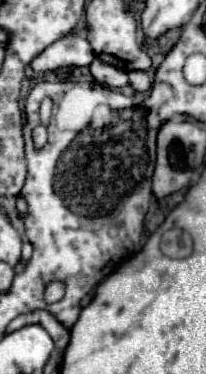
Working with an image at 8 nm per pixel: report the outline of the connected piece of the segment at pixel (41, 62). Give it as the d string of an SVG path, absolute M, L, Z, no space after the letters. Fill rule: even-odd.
M64 35L52 43L36 61L32 61L34 71L56 71L62 67L90 67L94 61L94 51L90 43L78 35Z

